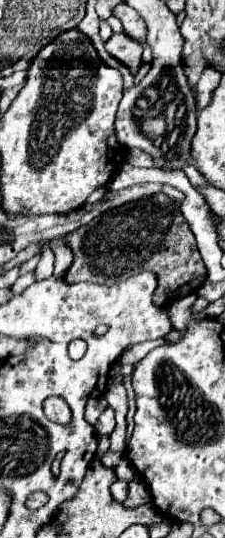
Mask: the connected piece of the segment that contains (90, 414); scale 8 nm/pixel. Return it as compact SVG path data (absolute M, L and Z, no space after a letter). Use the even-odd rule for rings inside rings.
M101 397L101 399L89 399L89 401L87 401L87 411L85 411L87 423L95 425L105 407L108 407L108 403L103 397Z

